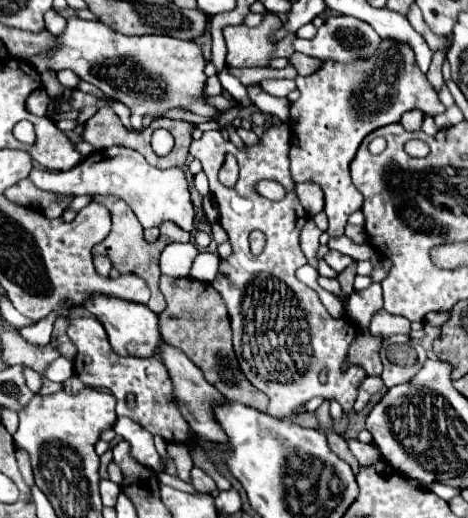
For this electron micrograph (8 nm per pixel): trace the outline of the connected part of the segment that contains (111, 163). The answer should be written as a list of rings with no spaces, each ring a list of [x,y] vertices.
[[[109,147],[105,151],[95,151],[69,171],[55,173],[55,171],[45,171],[45,169],[33,169],[29,179],[33,181],[35,187],[43,191],[69,193],[69,195],[93,195],[93,193],[115,195],[133,209],[143,229],[159,227],[163,221],[171,221],[185,231],[193,229],[195,209],[193,209],[185,171],[179,167],[161,171],[149,165],[145,157],[133,149]]]

